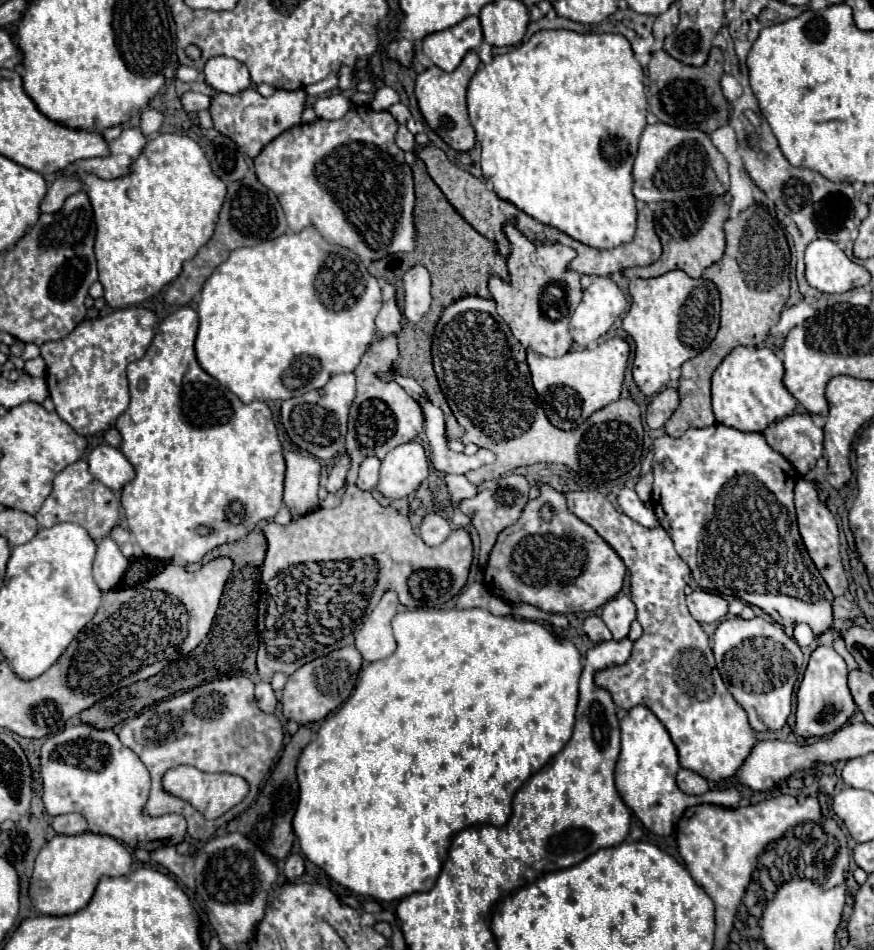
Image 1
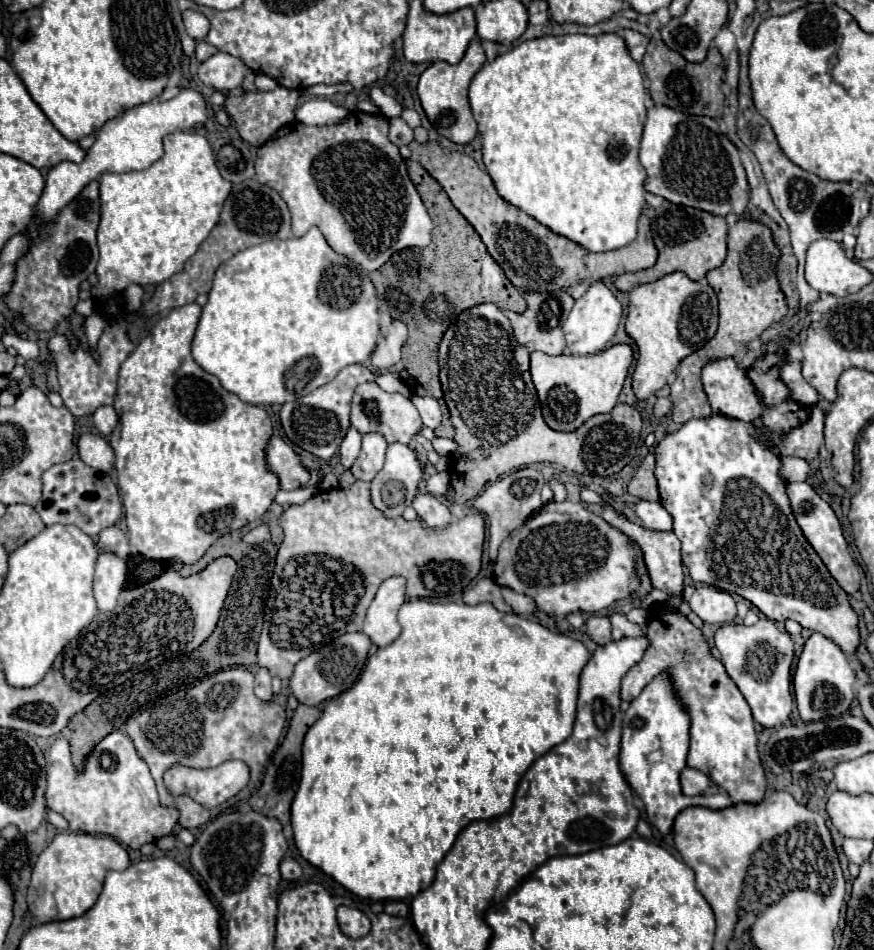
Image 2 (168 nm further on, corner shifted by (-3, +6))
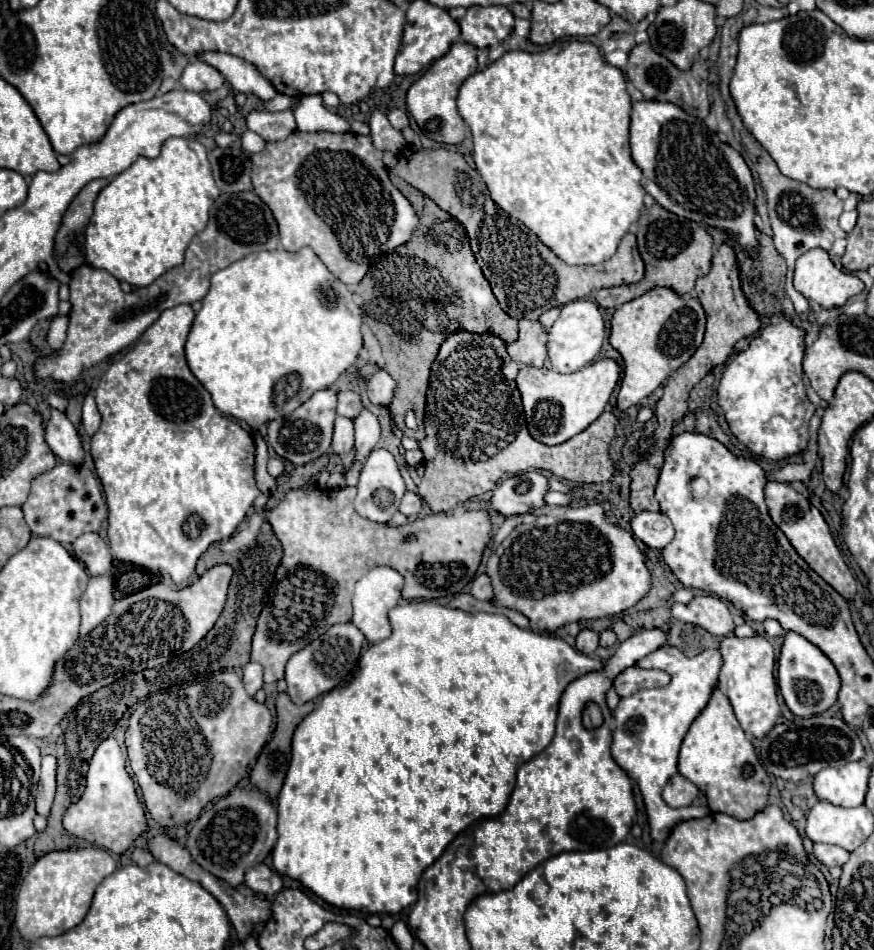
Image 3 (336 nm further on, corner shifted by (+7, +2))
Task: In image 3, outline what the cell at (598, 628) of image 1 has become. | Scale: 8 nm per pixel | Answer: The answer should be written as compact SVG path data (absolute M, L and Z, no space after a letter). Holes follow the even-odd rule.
M581 630L577 634L577 650L583 654L593 654L599 646L599 634L593 630Z

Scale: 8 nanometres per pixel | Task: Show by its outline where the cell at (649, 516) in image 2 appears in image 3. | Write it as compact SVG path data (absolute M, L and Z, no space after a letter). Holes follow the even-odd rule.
M641 512L631 520L633 534L653 550L661 550L673 540L673 524L661 512Z

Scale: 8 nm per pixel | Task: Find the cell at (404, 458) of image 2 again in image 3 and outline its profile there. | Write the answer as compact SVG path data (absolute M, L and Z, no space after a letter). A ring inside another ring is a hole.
M385 448L371 450L371 454L365 460L365 464L361 468L361 474L359 474L355 510L367 520L383 524L393 516L393 512L397 512L403 494L405 494L405 482L403 482L401 474L399 474L399 468L397 468L397 462L395 462L393 454L389 450L385 450Z

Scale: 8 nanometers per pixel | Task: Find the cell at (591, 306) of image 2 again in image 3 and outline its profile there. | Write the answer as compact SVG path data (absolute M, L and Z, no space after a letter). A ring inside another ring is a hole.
M575 300L565 304L547 338L547 354L549 354L551 368L563 374L581 370L583 366L593 362L593 358L599 354L603 346L603 338L605 338L605 324L599 306L595 302Z

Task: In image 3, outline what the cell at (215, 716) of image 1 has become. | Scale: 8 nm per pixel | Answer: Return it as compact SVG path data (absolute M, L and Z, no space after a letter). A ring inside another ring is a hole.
M219 672L215 674L211 680L207 680L205 684L191 684L191 686L185 686L185 688L179 688L175 692L161 692L161 694L155 694L155 696L149 696L147 700L143 700L139 704L139 708L131 714L129 718L129 726L125 730L125 746L127 746L127 754L129 754L129 762L131 762L131 770L135 774L135 782L141 786L141 796L143 796L143 802L145 802L145 808L147 812L151 814L151 818L155 822L159 822L163 828L173 828L173 826L181 826L181 824L189 824L193 820L199 818L201 810L209 804L209 802L215 802L217 798L223 798L227 796L237 784L239 780L245 778L245 774L249 772L249 768L253 766L253 762L257 760L261 748L265 746L267 738L269 738L269 732L271 732L271 712L265 704L259 704L255 702L243 688L243 682L241 678L235 674L235 672Z

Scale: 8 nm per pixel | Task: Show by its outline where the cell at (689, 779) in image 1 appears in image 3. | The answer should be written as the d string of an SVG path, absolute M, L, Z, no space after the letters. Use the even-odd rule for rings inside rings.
M675 774L663 790L663 800L671 808L681 808L681 806L689 806L697 798L697 794L699 794L699 788L693 782L683 778L681 774Z

